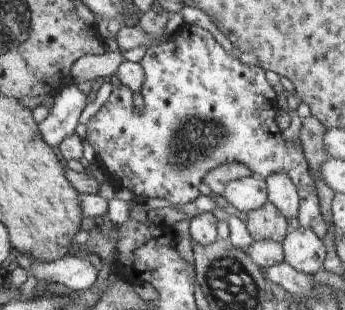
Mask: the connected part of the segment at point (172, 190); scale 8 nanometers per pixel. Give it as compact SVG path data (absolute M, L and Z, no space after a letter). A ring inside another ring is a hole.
M183 24L172 36L149 46L140 62L145 76L141 89L145 103L143 109L133 106L134 93L121 86L113 90L109 100L86 124L86 141L97 154L96 163L107 172L109 183L116 190L127 188L140 202L149 198L163 198L163 201L181 207L197 199L203 176L225 162L245 164L254 175L265 179L273 172L285 172L300 199L299 225L311 228L323 240L328 227L323 219L316 185L308 172L299 135L281 136L275 122L275 116L280 114L275 90L267 82L265 71L258 65L243 64L239 56L239 52L227 52L209 30L193 24Z

